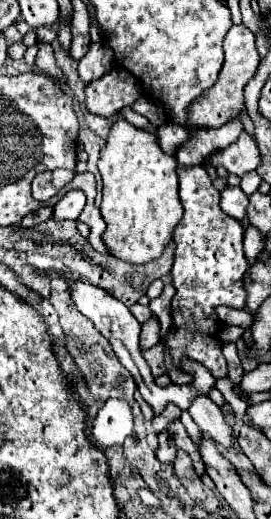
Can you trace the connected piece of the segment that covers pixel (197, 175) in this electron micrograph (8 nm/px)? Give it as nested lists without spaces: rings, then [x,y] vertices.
[[[179,165],[177,175],[179,175],[179,197],[181,197],[185,213],[173,231],[173,241],[175,241],[177,249],[175,249],[175,263],[171,269],[171,277],[173,277],[173,287],[177,293],[171,301],[173,325],[171,325],[171,331],[167,333],[167,345],[171,349],[171,355],[173,355],[177,367],[179,367],[181,355],[187,355],[195,361],[201,361],[215,377],[225,377],[227,375],[227,361],[221,353],[221,341],[215,337],[217,327],[219,327],[215,307],[219,307],[219,305],[227,305],[227,307],[235,307],[235,309],[245,307],[245,289],[243,289],[241,281],[243,281],[245,269],[249,269],[249,263],[243,253],[243,227],[237,219],[233,219],[221,211],[221,207],[219,207],[221,195],[213,187],[203,165],[197,165],[197,167]]]

